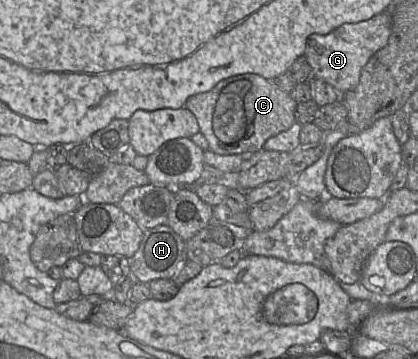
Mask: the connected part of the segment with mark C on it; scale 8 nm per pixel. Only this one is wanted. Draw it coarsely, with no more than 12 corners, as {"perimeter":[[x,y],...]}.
{"perimeter":[[254,73],[184,104],[208,150],[242,156],[296,121],[290,93]]}

